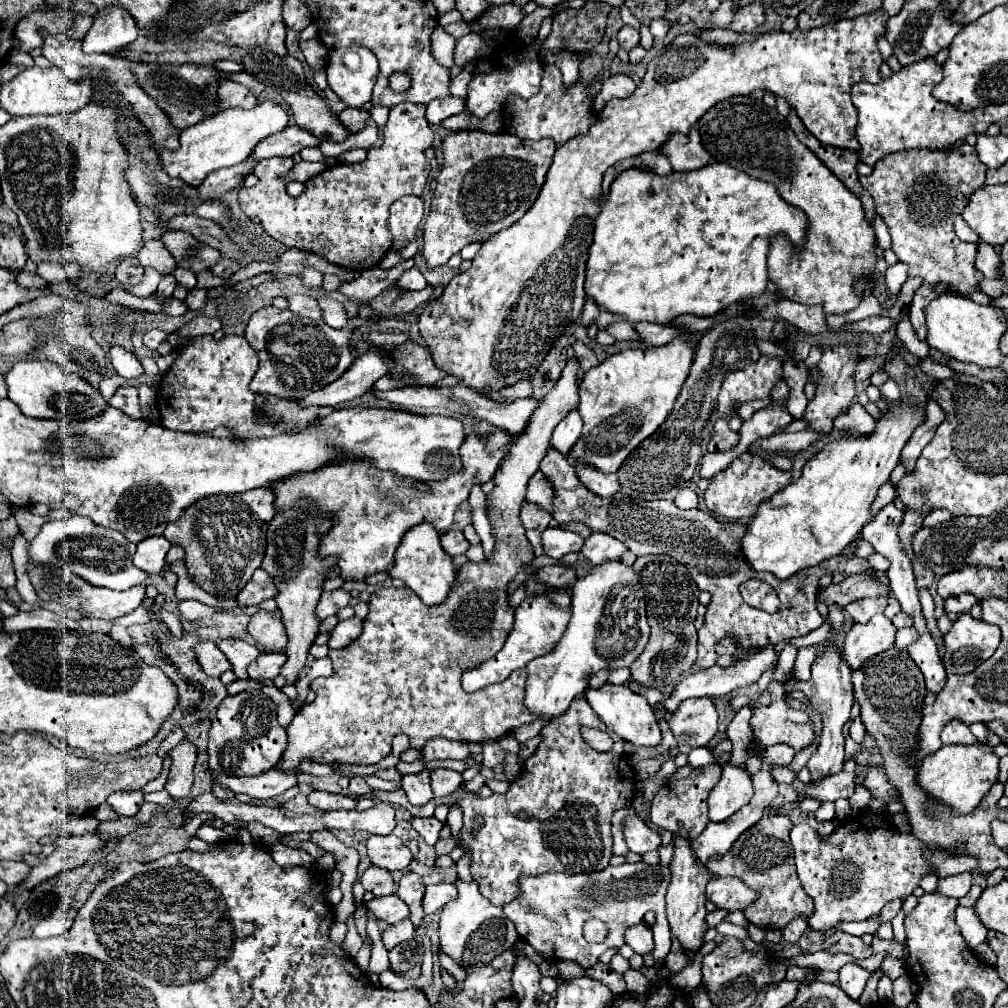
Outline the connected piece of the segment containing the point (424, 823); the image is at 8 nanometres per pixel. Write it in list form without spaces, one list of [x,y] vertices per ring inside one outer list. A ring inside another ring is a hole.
[[[414,817],[412,819],[412,827],[420,833],[420,837],[426,841],[426,845],[434,845],[438,841],[438,833],[440,833],[442,825],[444,823],[440,823],[436,817],[432,817],[432,819]]]

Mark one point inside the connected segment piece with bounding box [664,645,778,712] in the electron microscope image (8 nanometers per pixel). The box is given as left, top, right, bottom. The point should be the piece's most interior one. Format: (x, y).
(716, 681)

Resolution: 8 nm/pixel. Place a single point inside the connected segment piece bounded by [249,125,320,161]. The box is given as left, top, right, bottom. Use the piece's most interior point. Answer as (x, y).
(286, 143)

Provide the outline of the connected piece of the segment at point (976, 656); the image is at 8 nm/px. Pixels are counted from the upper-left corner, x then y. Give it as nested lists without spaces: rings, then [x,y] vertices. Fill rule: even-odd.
[[[970,613],[960,615],[952,629],[944,635],[946,653],[942,657],[946,673],[970,673],[972,661],[986,661],[1000,645],[998,625],[972,619]]]

